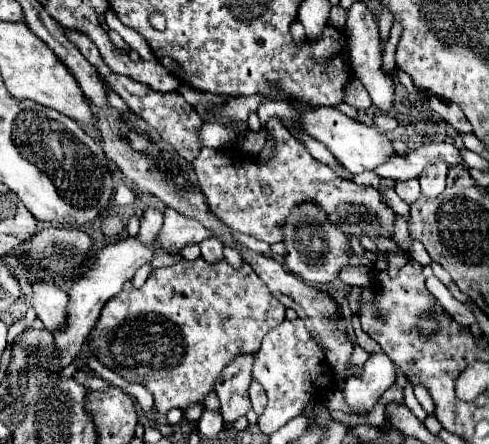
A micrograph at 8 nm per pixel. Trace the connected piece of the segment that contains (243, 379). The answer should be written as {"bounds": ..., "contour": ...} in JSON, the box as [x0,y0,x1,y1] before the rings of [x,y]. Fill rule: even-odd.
{"bounds":[214,354,254,426],"contour":[[[247,354],[238,356],[232,366],[228,366],[222,376],[218,378],[214,392],[220,398],[224,426],[238,420],[240,416],[246,416],[252,408],[248,398],[248,386],[252,382],[252,367],[254,357]]]}

